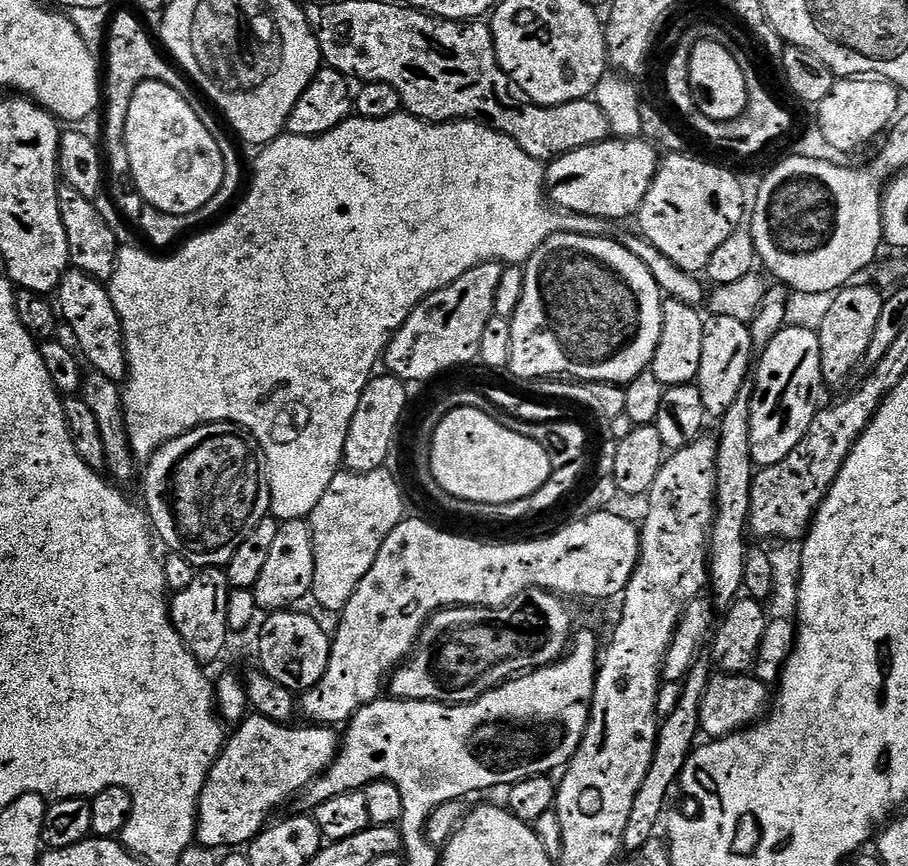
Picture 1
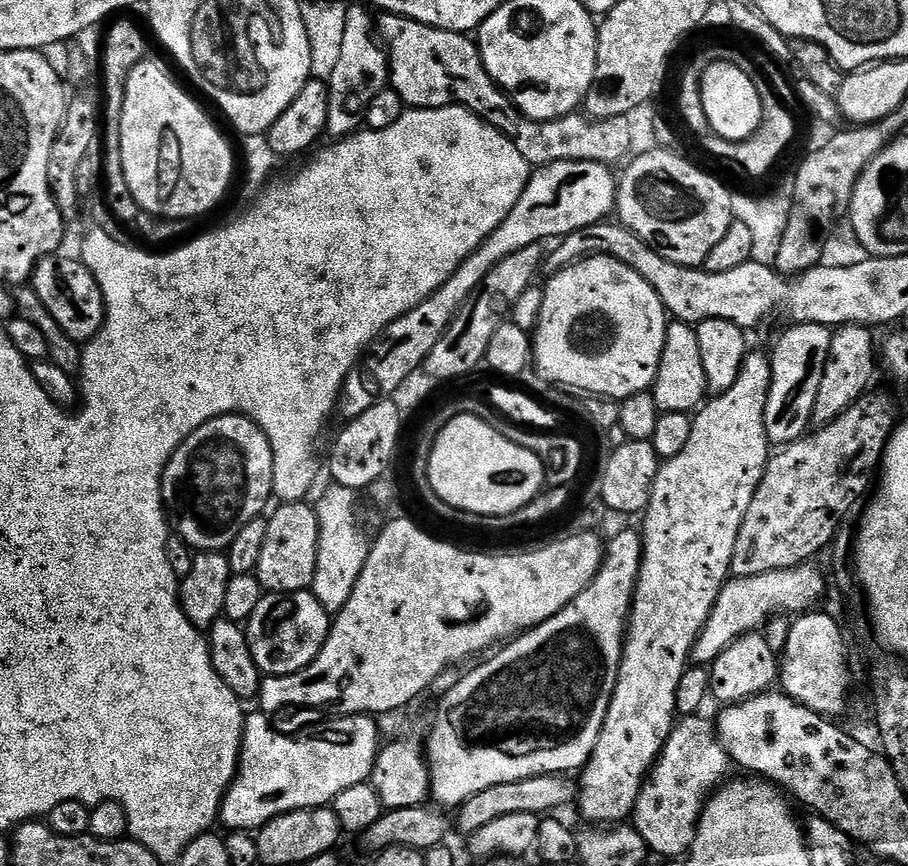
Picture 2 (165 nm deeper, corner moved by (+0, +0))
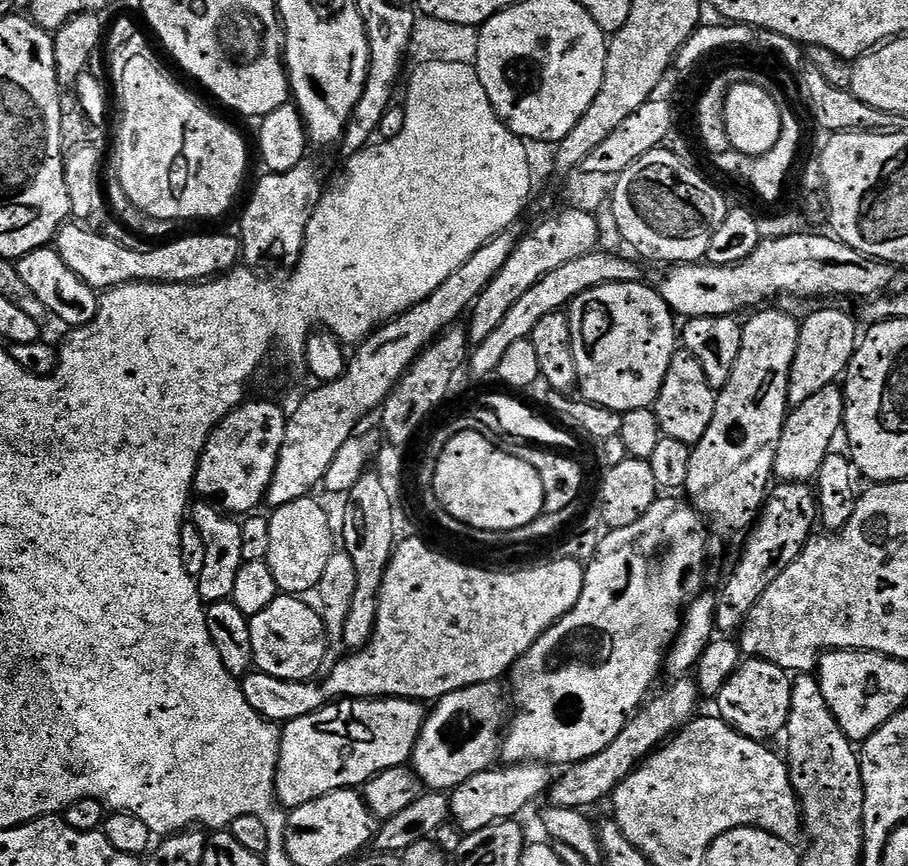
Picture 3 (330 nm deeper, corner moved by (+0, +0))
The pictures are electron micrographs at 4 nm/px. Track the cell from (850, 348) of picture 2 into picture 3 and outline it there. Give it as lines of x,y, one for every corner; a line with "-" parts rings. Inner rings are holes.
835,383
825,385
816,394
806,398
806,402
795,405
784,420
782,438
778,442
772,467
775,479
780,482
811,481
830,453
832,439
841,435
843,427
844,394

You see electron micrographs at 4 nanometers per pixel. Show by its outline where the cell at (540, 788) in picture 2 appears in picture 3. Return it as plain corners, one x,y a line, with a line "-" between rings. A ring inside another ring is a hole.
676,678
671,681
669,688
664,688
660,693
657,691
633,715
632,719
625,724
622,734
606,746
598,754
591,756
589,760
582,760
579,764
573,764
567,770
555,777
552,781
550,796
551,803
557,808
579,808
588,810
591,804
604,800
612,791
623,785
624,779
640,767
657,748
661,747
673,734
680,731
689,720
697,715
702,695
695,679

